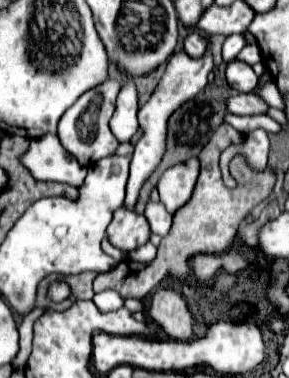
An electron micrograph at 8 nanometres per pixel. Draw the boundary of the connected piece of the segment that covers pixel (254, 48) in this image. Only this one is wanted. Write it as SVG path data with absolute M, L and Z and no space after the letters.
M251 44L251 46L243 48L243 52L237 56L237 60L247 62L249 66L253 66L253 64L261 62L261 52L259 52L259 46L257 46L257 44Z

